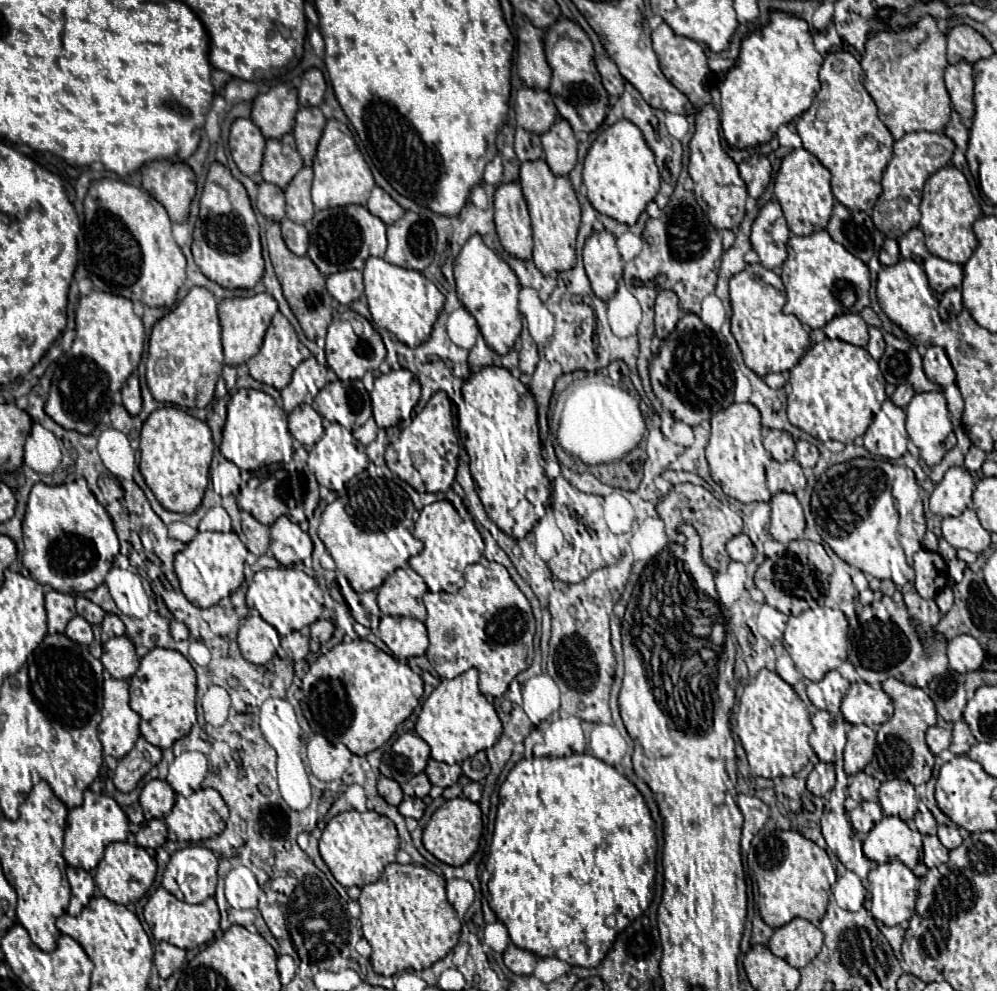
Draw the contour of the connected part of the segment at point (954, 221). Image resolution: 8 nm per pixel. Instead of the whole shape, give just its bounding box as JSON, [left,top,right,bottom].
[919,165,981,265]

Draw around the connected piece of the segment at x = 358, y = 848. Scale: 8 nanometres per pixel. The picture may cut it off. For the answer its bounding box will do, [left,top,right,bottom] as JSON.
[319,811,399,887]

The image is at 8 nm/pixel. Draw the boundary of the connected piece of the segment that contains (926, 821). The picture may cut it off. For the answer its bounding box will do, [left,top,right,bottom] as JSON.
[914,802,937,835]

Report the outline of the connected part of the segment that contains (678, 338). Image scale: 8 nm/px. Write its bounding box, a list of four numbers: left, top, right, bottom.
[649,313,737,427]

